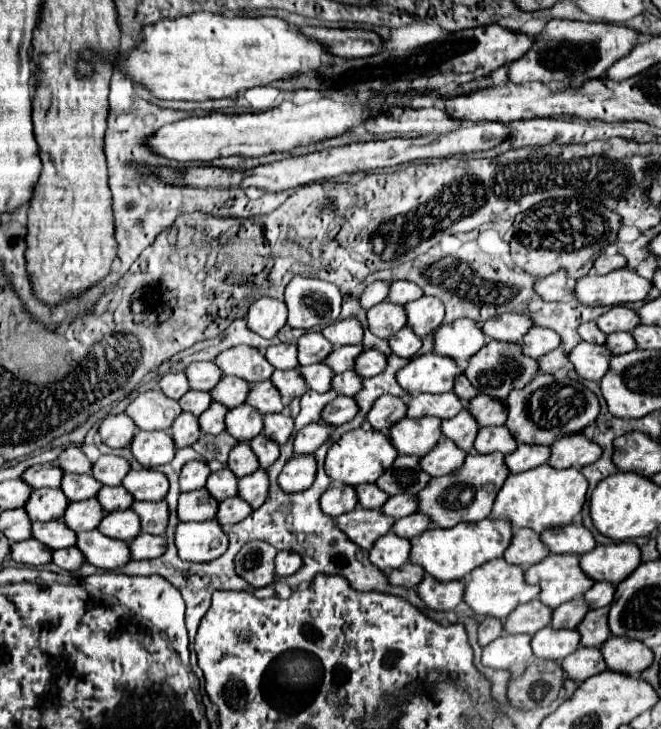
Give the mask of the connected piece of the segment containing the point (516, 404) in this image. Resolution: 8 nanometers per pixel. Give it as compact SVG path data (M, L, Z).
M540 373L524 389L516 389L504 401L508 419L506 427L516 439L516 443L526 445L550 445L562 435L580 433L584 427L594 425L600 413L600 403L596 395L582 383L568 377L554 377Z

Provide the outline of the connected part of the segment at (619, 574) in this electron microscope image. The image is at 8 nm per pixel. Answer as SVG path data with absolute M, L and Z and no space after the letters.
M632 541L596 545L580 557L580 569L592 581L618 585L640 565L640 549Z

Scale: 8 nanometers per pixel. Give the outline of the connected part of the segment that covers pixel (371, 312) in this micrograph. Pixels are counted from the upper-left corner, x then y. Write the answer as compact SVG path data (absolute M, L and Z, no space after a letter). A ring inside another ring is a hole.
M382 301L376 307L368 309L368 329L382 339L392 337L398 329L406 325L406 315L402 305L394 305L390 301Z

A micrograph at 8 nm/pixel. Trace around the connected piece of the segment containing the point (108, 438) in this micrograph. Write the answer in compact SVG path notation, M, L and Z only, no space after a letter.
M124 413L106 417L98 429L102 443L112 449L126 447L130 443L130 439L134 437L134 431L136 431L136 425L132 425L132 419L128 419L128 415L124 415Z

